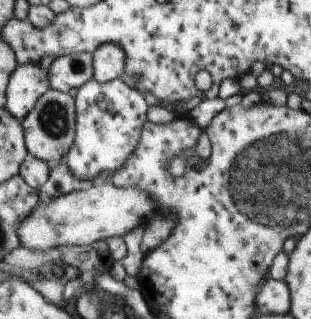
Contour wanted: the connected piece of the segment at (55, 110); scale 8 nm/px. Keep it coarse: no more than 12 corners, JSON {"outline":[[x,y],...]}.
{"outline":[[46,90],[21,120],[27,154],[63,159],[73,97]]}

